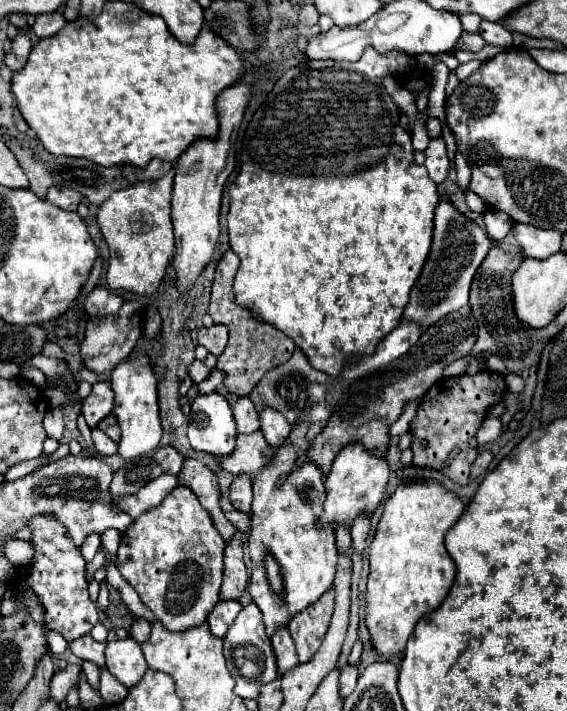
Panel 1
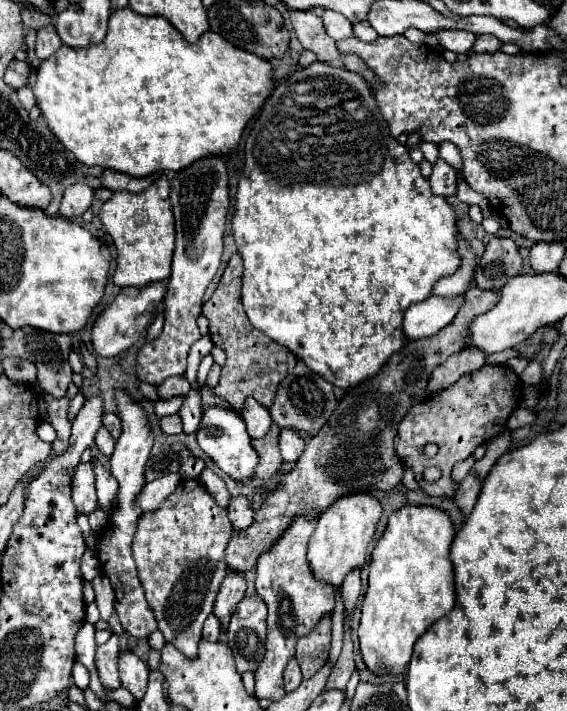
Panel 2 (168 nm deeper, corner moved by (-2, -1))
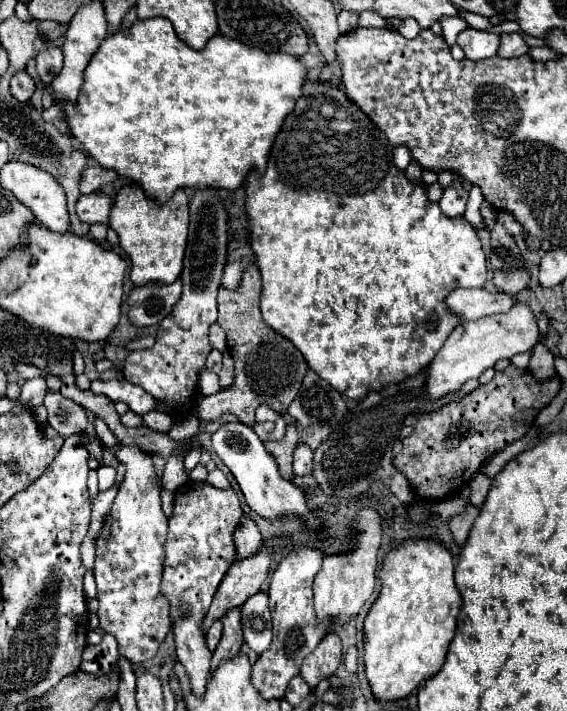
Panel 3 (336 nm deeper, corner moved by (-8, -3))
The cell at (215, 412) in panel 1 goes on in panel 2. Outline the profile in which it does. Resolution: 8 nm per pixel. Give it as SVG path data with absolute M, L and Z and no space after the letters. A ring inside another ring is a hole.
M210 407L208 411L204 411L202 423L200 423L200 429L198 429L196 437L198 437L200 449L226 475L230 475L236 483L244 483L244 481L254 479L256 465L258 465L258 455L252 449L252 439L248 437L248 431L246 431L246 425L244 425L242 417L238 417L234 411L222 409L222 407Z

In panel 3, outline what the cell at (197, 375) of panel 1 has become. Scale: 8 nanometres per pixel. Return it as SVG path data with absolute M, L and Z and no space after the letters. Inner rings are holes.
M250 263L240 279L238 289L220 287L218 291L218 325L226 333L228 353L236 363L234 383L226 389L220 389L214 395L204 397L198 405L198 417L204 421L218 419L222 413L234 413L242 423L254 425L254 411L258 405L268 405L278 413L284 413L286 407L292 403L298 387L302 383L308 365L302 353L274 329L270 329L260 315L258 295L260 295L260 271L254 263Z

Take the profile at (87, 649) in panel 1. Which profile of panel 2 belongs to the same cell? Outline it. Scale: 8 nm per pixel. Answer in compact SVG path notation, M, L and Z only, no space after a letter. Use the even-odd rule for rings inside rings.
M114 633L104 645L96 649L96 667L98 667L98 677L104 685L104 689L118 689L120 675L118 675L118 655L120 655L120 637Z

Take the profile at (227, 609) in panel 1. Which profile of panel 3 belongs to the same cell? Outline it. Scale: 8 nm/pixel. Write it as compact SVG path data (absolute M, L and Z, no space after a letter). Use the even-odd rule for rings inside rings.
M214 621L212 623L212 627L208 629L208 633L206 633L206 645L208 645L208 649L210 651L214 651L216 649L216 645L218 645L218 641L220 641L220 637L222 637L222 621Z

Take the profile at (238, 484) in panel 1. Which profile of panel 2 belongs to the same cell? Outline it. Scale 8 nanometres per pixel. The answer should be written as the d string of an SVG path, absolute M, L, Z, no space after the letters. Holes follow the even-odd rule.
M232 497L230 505L228 505L228 517L230 517L230 523L236 531L250 527L254 521L254 511L252 511L248 499L246 497Z

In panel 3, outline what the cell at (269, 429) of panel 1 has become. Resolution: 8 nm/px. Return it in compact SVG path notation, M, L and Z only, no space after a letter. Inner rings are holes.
M300 443L294 449L294 473L296 475L312 473L312 449L304 443Z

